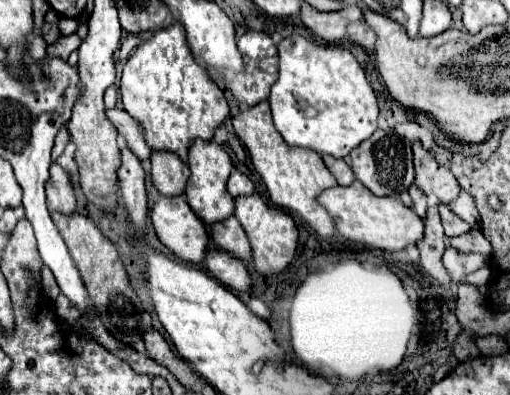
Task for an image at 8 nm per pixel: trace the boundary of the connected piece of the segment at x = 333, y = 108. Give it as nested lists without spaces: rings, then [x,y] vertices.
[[[289,35],[279,43],[279,79],[269,95],[273,123],[287,145],[345,157],[377,129],[379,105],[365,71],[349,49]]]

